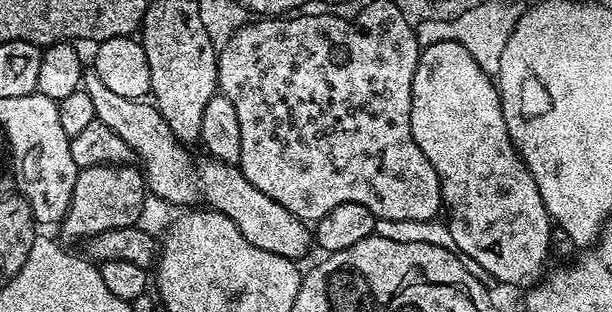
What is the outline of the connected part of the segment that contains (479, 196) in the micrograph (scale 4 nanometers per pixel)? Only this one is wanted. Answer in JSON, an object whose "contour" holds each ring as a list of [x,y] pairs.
{"contour":[[[442,40],[436,44],[425,46],[421,50],[420,56],[418,57],[418,65],[414,69],[412,104],[410,105],[410,129],[412,130],[414,141],[418,145],[418,149],[422,149],[422,153],[426,153],[426,161],[430,161],[430,165],[434,165],[434,173],[438,173],[438,177],[440,178],[442,207],[446,215],[448,211],[446,226],[450,237],[454,237],[456,251],[460,255],[474,257],[474,261],[478,261],[478,265],[482,265],[482,269],[486,269],[486,273],[498,277],[498,281],[502,281],[506,285],[514,285],[521,289],[531,287],[533,283],[537,282],[545,274],[546,266],[544,267],[544,262],[548,259],[548,246],[552,243],[554,224],[548,215],[546,205],[542,205],[542,193],[538,193],[538,185],[534,185],[534,177],[530,173],[530,169],[521,161],[520,155],[516,152],[516,147],[512,144],[512,139],[508,135],[497,84],[491,76],[479,67],[474,57],[470,55],[470,52],[464,49],[458,42]]]}

